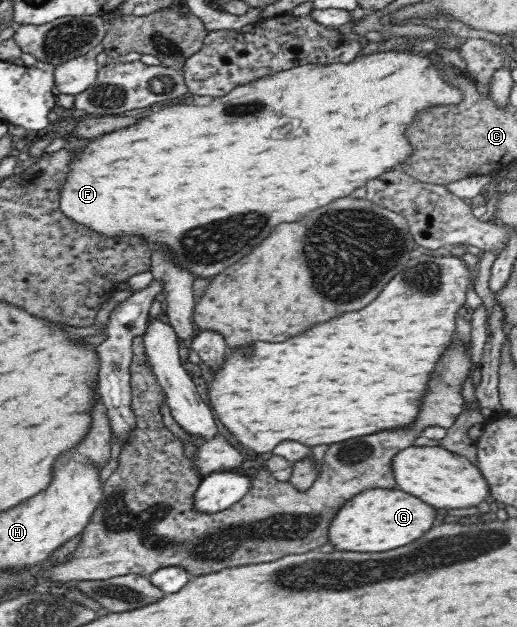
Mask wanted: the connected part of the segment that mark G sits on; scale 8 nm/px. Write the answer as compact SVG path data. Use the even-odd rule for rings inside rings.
M367 489L338 510L328 530L328 542L341 552L387 552L421 538L435 520L435 508L401 489Z

